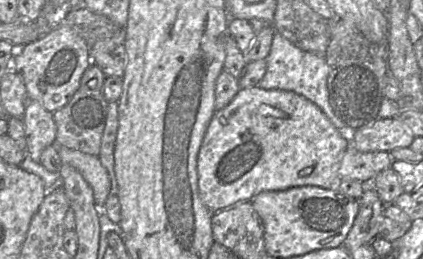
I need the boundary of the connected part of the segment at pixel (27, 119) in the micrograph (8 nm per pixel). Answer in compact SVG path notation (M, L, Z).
M29 100L23 117L26 135L26 155L40 162L42 151L56 144L57 126L53 113L47 111L37 100Z

